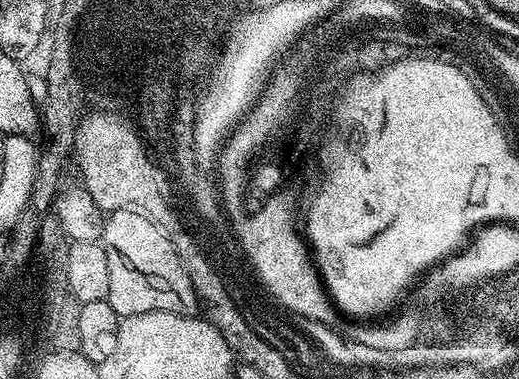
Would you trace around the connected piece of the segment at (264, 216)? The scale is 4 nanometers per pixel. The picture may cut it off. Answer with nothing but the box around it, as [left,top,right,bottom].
[226,189,340,326]

